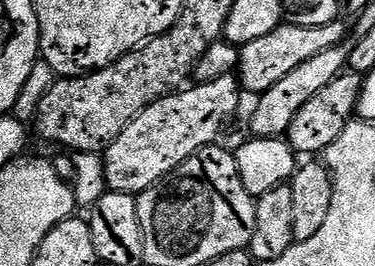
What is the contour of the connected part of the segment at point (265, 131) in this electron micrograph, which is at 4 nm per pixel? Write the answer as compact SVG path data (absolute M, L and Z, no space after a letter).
M347 42L340 43L337 47L326 49L322 53L317 53L315 57L310 57L310 61L302 61L294 73L286 73L278 85L274 85L268 91L259 96L256 103L256 112L252 115L253 136L261 139L271 139L280 137L288 130L288 126L294 121L298 109L318 93L318 89L326 89L330 81L334 81L349 66L352 57L352 47Z

